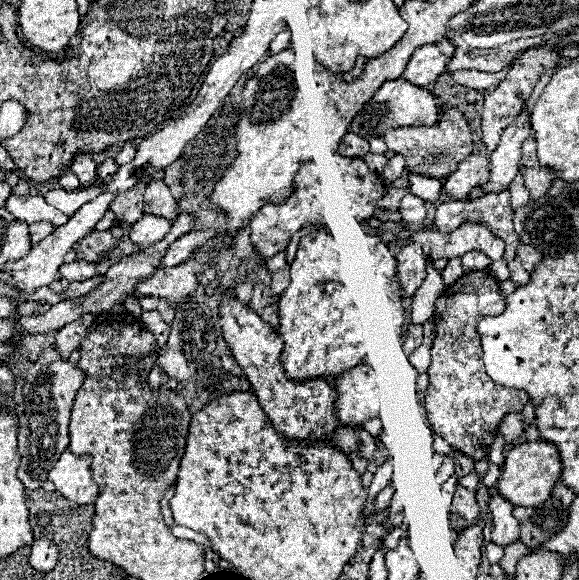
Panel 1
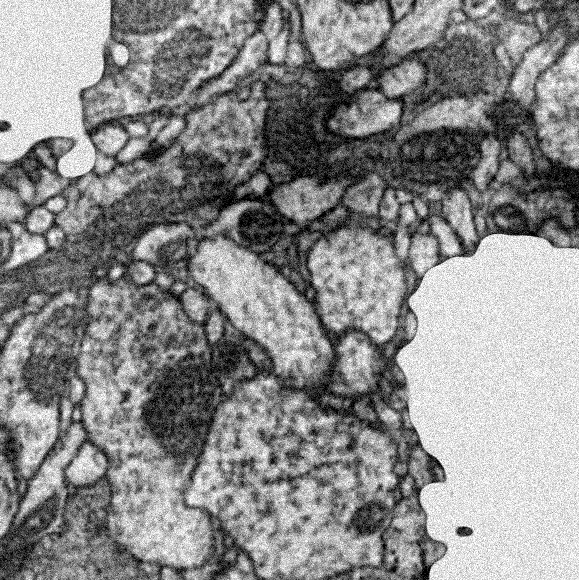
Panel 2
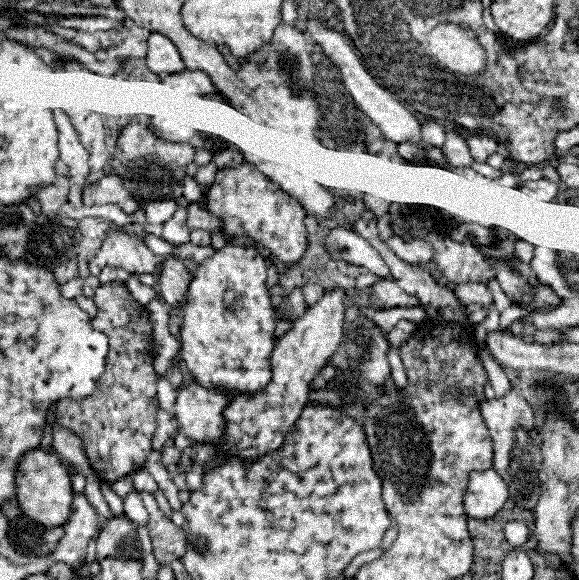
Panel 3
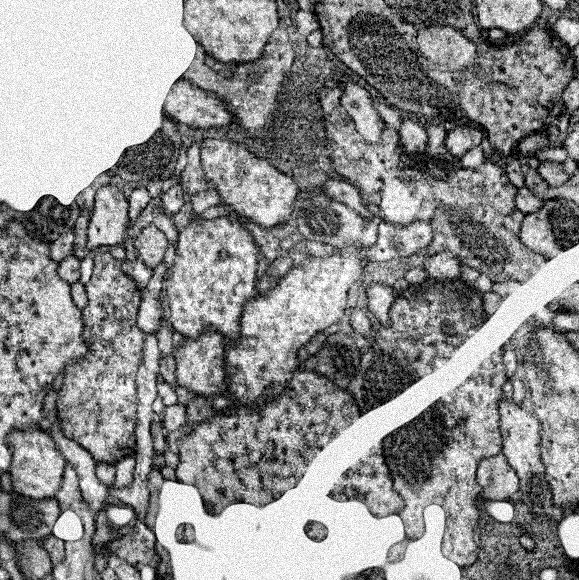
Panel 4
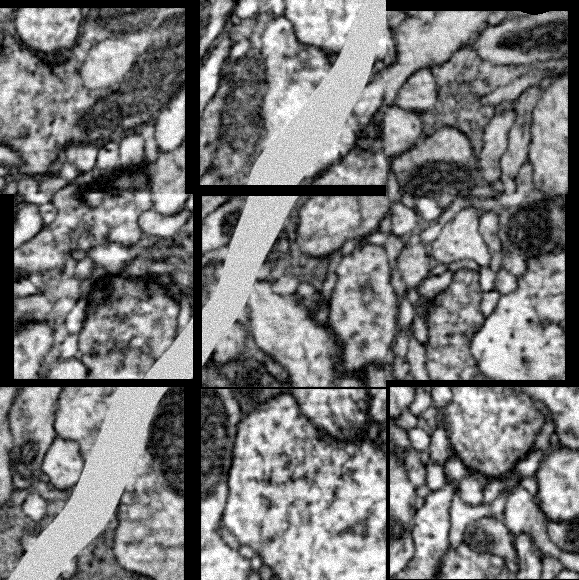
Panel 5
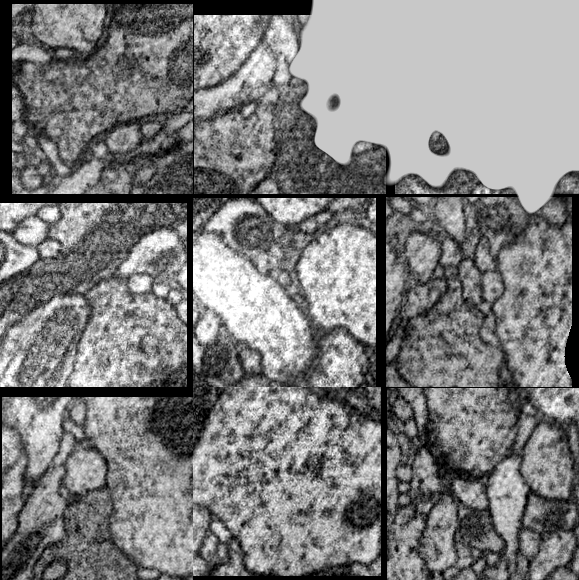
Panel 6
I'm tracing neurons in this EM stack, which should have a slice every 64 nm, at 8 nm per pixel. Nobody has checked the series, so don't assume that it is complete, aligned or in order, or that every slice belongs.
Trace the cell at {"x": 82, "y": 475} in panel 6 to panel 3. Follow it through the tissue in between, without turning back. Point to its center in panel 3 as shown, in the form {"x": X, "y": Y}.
{"x": 486, "y": 495}

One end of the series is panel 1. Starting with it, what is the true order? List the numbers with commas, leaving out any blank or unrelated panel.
1, 3, 5, 4, 2, 6

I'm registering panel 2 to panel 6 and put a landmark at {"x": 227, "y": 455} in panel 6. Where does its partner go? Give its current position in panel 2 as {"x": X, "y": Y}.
{"x": 232, "y": 460}

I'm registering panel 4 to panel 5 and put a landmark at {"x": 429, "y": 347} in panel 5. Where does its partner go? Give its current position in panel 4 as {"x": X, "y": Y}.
{"x": 138, "y": 333}

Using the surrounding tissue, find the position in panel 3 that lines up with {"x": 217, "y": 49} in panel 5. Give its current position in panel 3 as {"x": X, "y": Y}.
{"x": 349, "y": 53}

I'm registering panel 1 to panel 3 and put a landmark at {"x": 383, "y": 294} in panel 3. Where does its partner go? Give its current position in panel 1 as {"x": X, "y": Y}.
{"x": 175, "y": 283}

